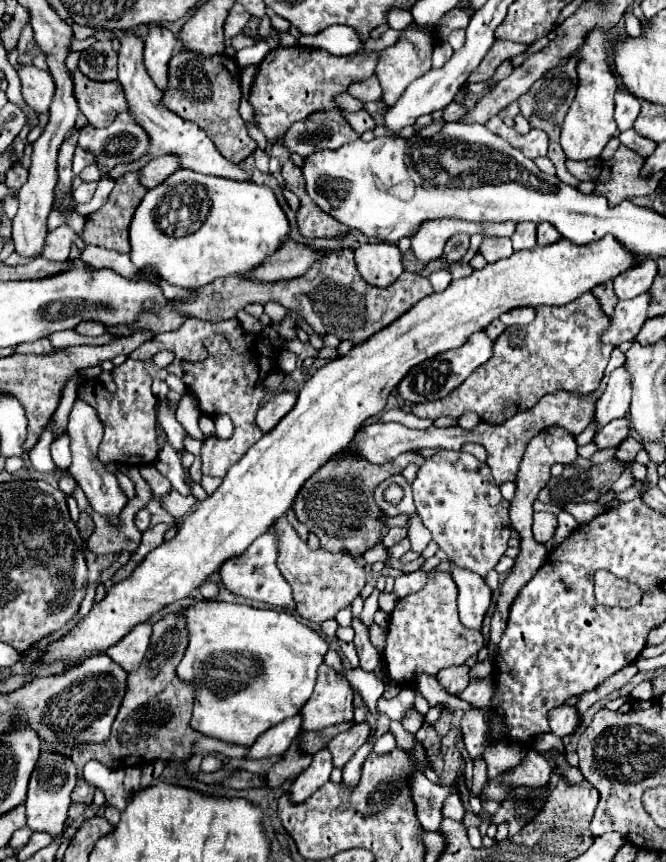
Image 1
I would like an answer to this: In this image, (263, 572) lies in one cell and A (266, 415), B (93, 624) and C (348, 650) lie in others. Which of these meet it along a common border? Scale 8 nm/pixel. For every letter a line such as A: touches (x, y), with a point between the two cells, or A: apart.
A: apart
B: touches (243, 550)
C: apart

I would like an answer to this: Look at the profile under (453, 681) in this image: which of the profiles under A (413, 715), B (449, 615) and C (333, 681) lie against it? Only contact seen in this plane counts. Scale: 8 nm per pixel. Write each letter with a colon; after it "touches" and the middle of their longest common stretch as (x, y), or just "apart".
A: apart
B: touches (451, 666)
C: apart

